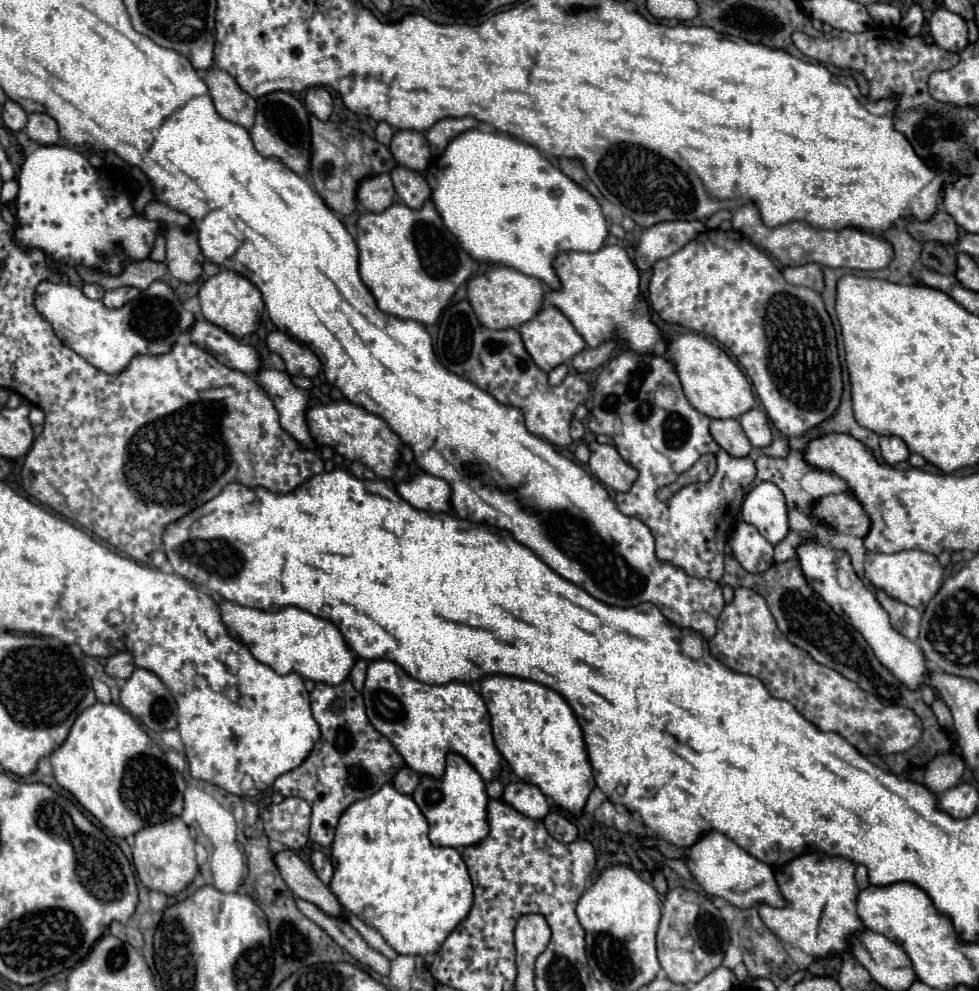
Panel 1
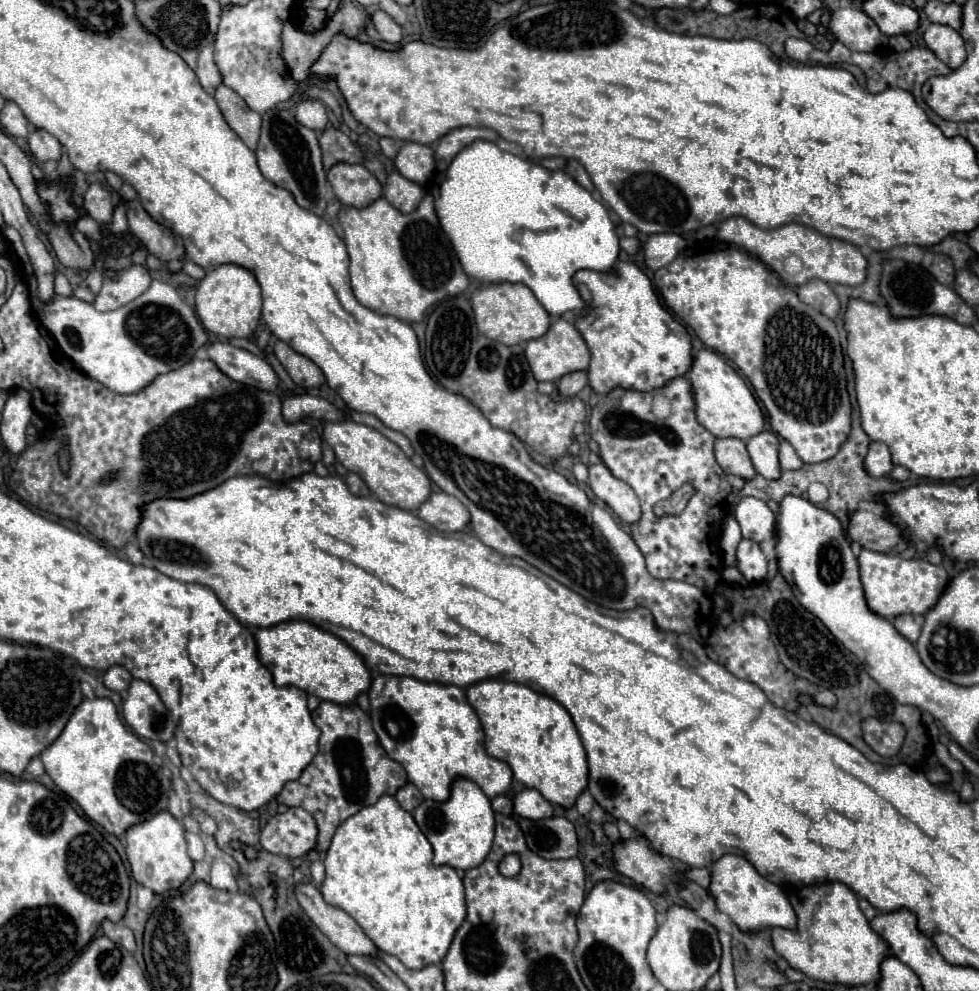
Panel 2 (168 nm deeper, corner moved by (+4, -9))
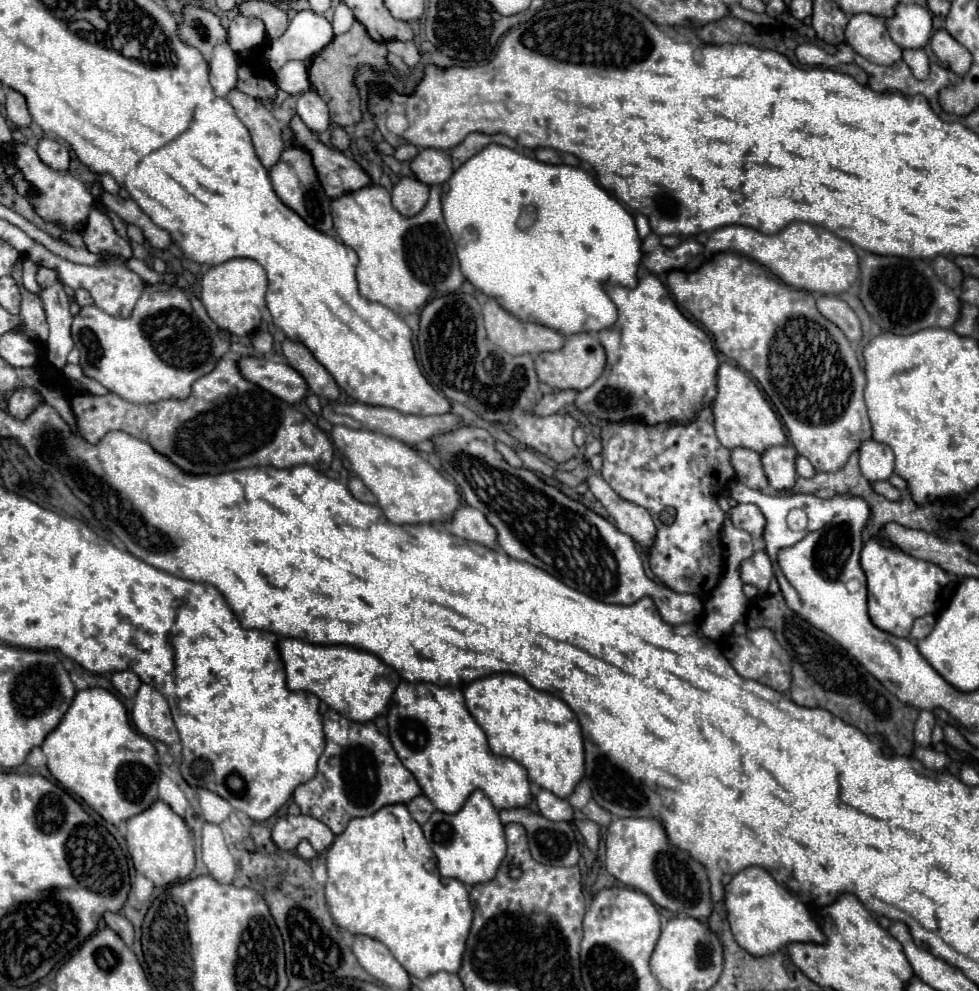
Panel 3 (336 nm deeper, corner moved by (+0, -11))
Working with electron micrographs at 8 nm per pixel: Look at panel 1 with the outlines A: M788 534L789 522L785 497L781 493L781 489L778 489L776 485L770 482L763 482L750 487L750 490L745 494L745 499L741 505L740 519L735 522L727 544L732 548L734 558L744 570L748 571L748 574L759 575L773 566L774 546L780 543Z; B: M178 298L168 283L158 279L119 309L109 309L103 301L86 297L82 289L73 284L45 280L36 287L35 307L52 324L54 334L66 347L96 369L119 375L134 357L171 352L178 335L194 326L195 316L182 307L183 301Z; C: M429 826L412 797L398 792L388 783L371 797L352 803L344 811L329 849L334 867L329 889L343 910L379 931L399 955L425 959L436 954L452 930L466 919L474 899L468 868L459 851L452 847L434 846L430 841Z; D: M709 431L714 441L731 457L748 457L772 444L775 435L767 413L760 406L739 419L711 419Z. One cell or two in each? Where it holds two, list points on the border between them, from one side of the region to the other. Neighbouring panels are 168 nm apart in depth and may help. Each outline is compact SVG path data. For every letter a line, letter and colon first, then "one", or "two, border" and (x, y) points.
A: two, border (740, 519), (742, 518), (751, 524), (773, 546)
B: one
C: one
D: two, border (739, 419), (739, 424), (754, 452)

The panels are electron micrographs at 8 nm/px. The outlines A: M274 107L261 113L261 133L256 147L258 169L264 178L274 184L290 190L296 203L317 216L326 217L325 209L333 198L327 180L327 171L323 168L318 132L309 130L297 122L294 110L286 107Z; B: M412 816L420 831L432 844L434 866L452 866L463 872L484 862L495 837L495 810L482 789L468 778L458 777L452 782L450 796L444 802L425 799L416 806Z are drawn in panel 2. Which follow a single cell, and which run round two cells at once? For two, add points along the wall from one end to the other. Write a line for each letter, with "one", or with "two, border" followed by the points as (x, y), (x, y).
A: one
B: one

